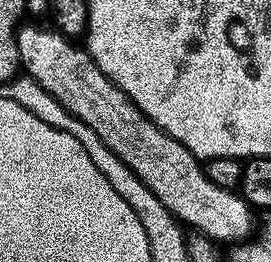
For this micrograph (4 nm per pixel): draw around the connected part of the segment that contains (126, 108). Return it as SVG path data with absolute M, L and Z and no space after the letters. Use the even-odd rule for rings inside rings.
M39 23L27 24L20 24L17 35L17 49L22 72L38 83L50 97L57 99L57 103L65 107L69 115L85 123L85 127L89 127L89 131L97 135L99 143L109 147L109 151L113 151L113 155L117 155L117 159L121 159L121 163L125 163L125 167L133 171L135 178L146 189L153 191L153 195L171 212L171 216L176 221L182 223L187 229L196 229L209 235L217 243L224 243L223 241L238 243L252 236L253 210L251 206L239 196L238 192L217 187L217 183L213 183L213 179L207 177L206 168L201 164L200 158L192 155L184 145L169 136L161 127L157 127L157 123L149 120L139 110L137 103L133 103L133 99L129 99L129 95L125 95L121 87L114 85L103 74L101 67L97 67L97 63L82 44L63 36L54 28L42 29Z

